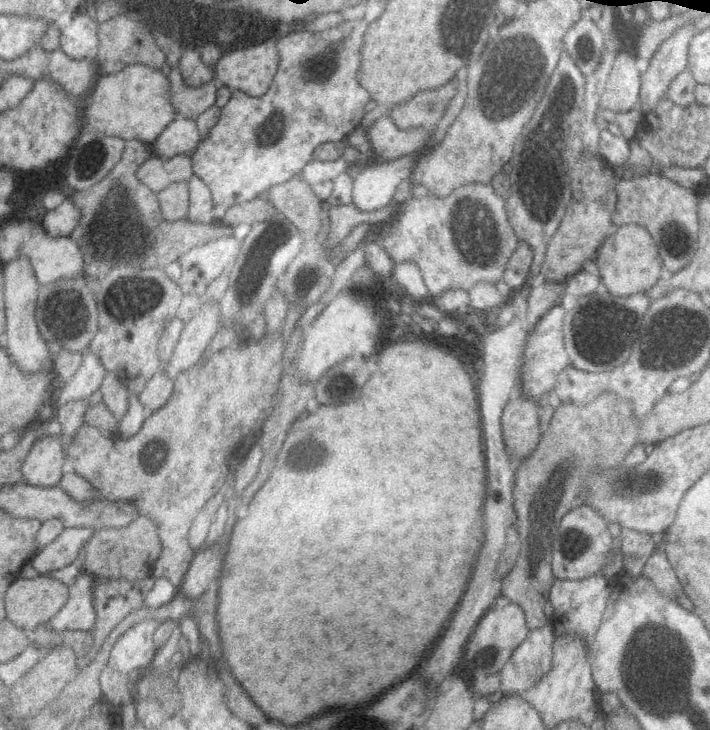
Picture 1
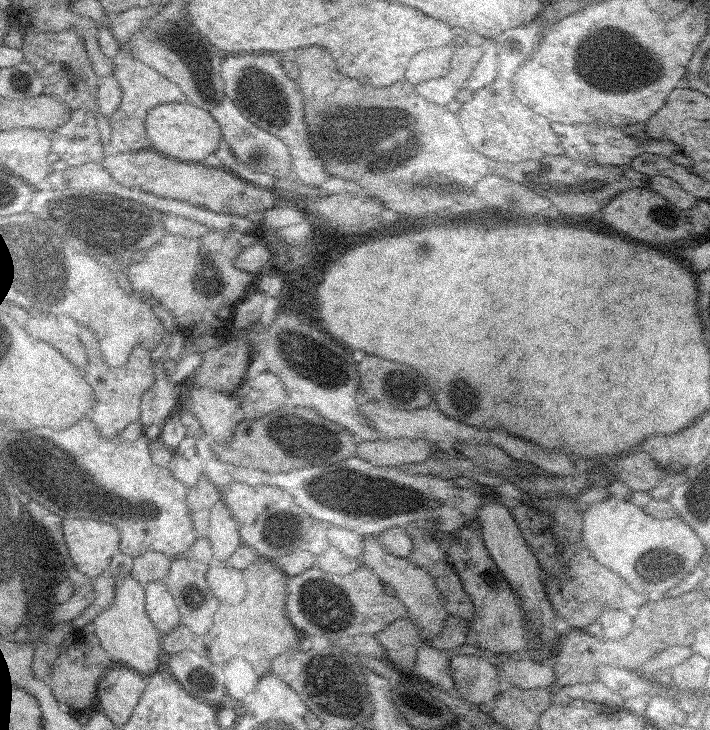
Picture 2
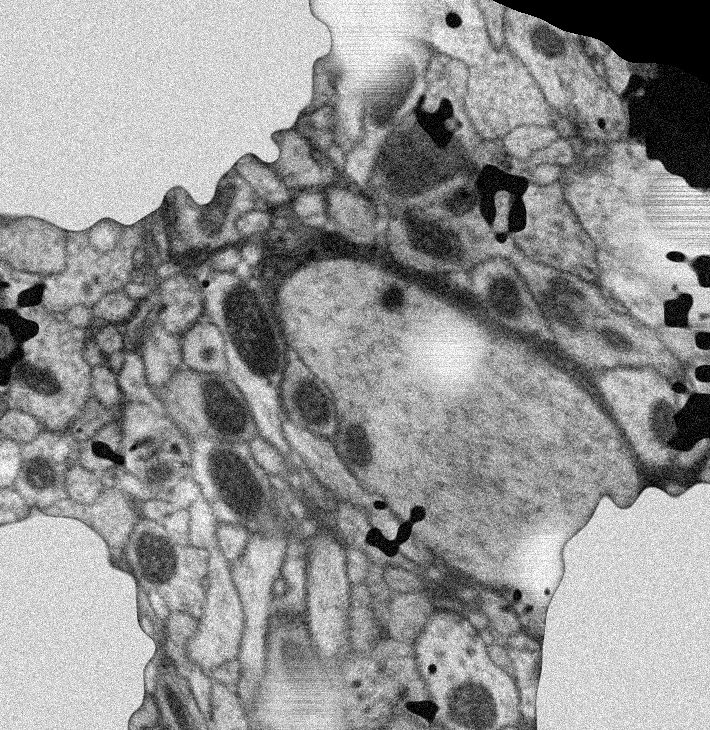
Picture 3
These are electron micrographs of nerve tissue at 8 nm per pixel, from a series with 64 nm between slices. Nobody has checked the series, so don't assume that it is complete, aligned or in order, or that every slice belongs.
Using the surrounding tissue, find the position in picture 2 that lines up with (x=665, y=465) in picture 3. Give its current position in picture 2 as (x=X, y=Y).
(x=690, y=245)

